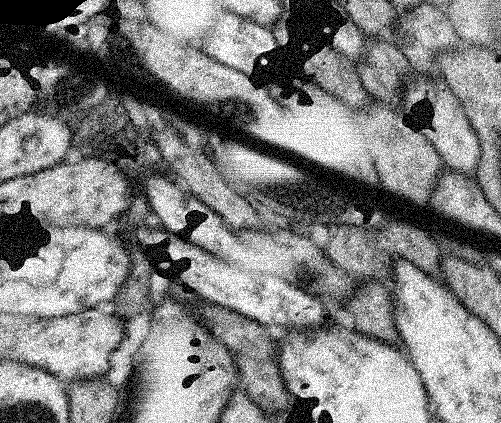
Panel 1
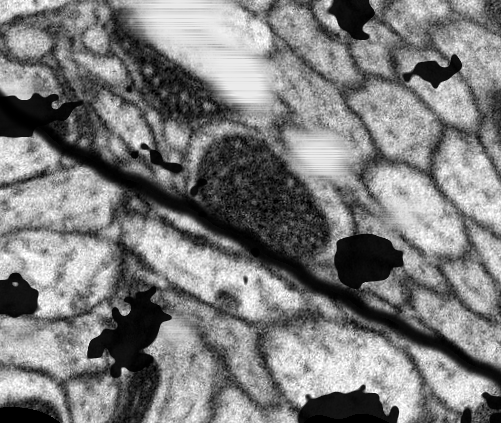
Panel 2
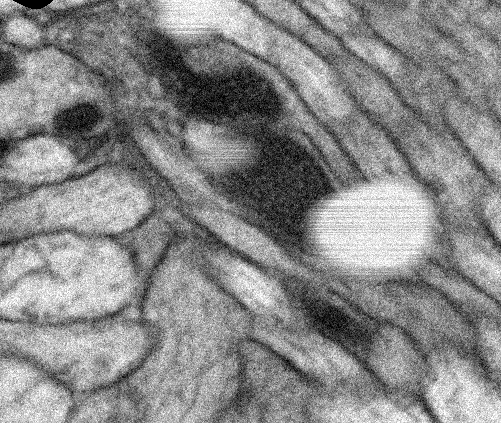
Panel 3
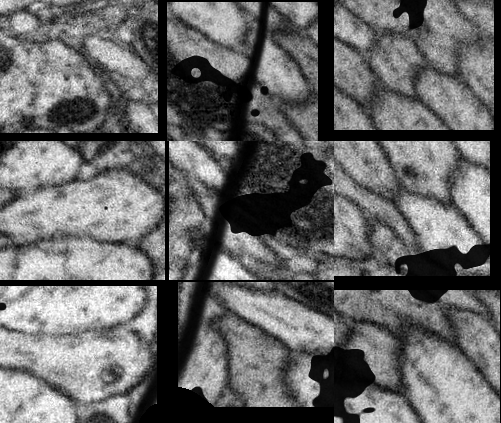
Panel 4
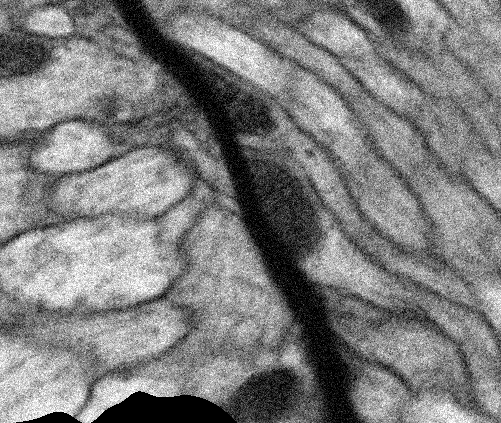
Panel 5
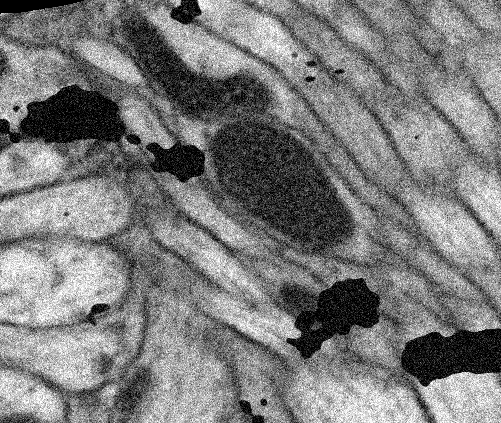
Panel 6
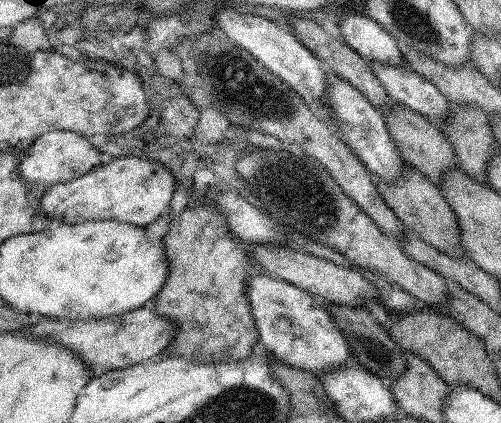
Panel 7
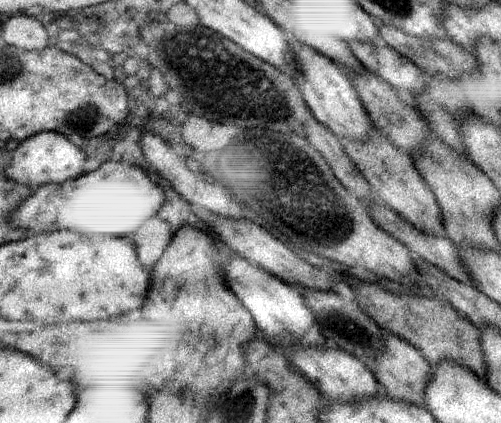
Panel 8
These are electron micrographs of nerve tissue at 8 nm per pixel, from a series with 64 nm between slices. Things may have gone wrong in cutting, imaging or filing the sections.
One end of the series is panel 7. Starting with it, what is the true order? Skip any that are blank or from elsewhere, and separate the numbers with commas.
7, 5, 8, 3, 4, 6, 1, 2

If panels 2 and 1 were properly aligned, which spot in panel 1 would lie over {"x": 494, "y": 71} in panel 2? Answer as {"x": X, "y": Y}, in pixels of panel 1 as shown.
{"x": 488, "y": 87}

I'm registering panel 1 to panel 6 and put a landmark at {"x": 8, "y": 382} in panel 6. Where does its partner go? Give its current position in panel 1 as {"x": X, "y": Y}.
{"x": 12, "y": 372}

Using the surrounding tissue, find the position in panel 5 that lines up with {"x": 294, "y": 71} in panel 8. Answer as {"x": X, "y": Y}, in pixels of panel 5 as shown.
{"x": 272, "y": 83}

